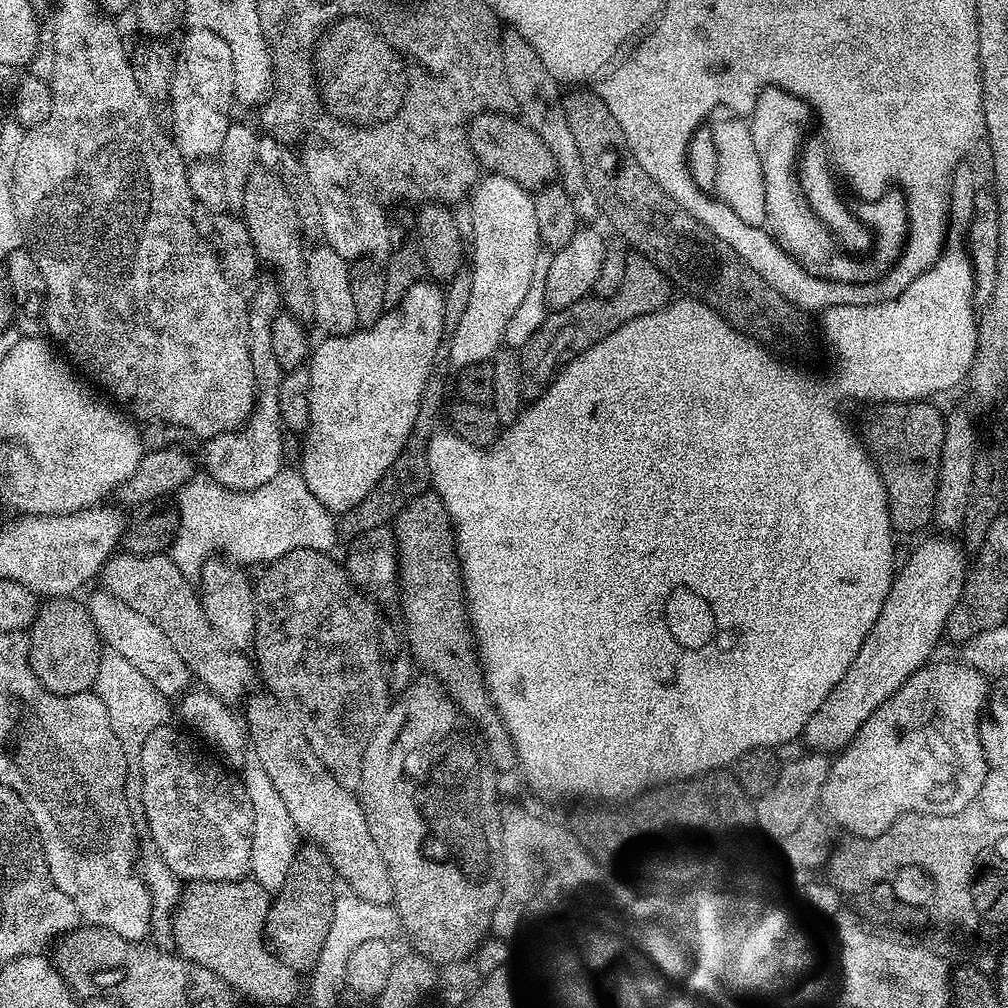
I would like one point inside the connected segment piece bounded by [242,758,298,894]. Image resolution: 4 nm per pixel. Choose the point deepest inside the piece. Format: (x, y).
(274, 839)

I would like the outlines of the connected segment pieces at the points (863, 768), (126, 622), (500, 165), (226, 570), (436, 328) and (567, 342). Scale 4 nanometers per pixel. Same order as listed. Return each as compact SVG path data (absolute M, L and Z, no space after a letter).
M929 662L906 678L906 682L902 682L902 686L894 690L870 718L866 718L866 722L862 722L862 730L854 734L852 741L828 765L819 807L822 812L824 808L823 815L829 821L832 819L841 824L853 837L874 838L890 830L898 818L911 812L953 816L979 801L982 782L986 782L990 770L980 741L982 713L990 700L989 681L978 669L966 663L936 663Z
M107 592L92 595L86 604L103 643L133 663L160 693L174 696L174 693L183 693L189 687L187 684L192 680L191 672L174 650L169 638L152 619L143 617Z
M503 112L476 113L468 121L468 145L476 156L477 165L485 173L510 178L523 188L539 190L557 179L554 154L546 150L546 142L534 134L530 125L515 115Z
M210 558L198 577L198 595L206 622L233 650L247 649L256 633L256 594L253 581L248 578L249 573L239 563L227 558Z
M421 282L415 284L410 286L410 290L402 298L402 302L395 308L385 311L383 318L378 322L361 327L359 330L353 330L346 336L328 336L317 348L315 345L311 349L310 359L306 365L310 374L310 422L308 423L308 431L302 436L304 457L301 458L300 464L298 463L298 468L304 474L304 481L310 494L314 494L314 498L318 498L318 502L322 502L322 506L326 506L329 512L341 514L362 502L386 474L388 467L398 458L399 452L403 450L404 444L408 441L408 437L412 435L412 427L418 416L423 391L426 390L428 380L434 376L432 367L435 366L436 355L440 352L440 339L444 340L446 336L443 328L443 302L444 292L439 283Z
M639 254L629 255L625 262L622 284L612 297L585 298L574 302L574 306L553 311L544 319L539 330L524 343L524 347L519 349L523 399L531 402L539 398L554 373L569 364L575 356L581 356L602 338L626 326L626 322L668 307L673 296L673 285L656 263Z

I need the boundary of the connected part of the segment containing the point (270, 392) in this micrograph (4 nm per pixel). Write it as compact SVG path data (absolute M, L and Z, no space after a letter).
M268 282L250 296L248 306L248 341L250 342L250 358L254 362L254 378L258 382L256 405L247 424L234 432L218 434L207 441L208 449L204 452L204 464L207 475L224 488L232 492L249 492L262 482L274 478L281 468L285 467L284 436L285 429L280 422L278 410L278 389L282 369L278 366L278 358L274 358L274 350L270 350L270 326L276 313L281 311L280 290L275 283Z

